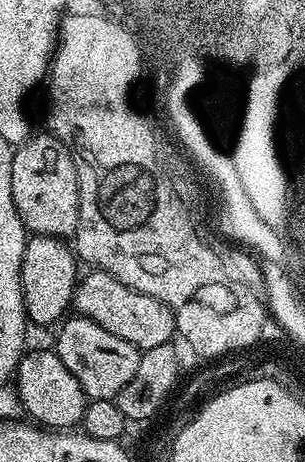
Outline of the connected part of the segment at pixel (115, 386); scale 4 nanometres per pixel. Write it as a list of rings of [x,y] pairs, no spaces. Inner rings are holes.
[[[67,317],[57,327],[59,330],[56,352],[60,360],[64,360],[64,368],[68,368],[68,372],[72,372],[72,376],[80,380],[80,388],[84,388],[87,399],[117,399],[124,384],[128,384],[128,380],[136,376],[136,368],[142,359],[138,347],[128,344],[128,340],[120,340],[120,336],[112,336],[108,328],[100,328],[100,324],[90,318],[73,317]]]

